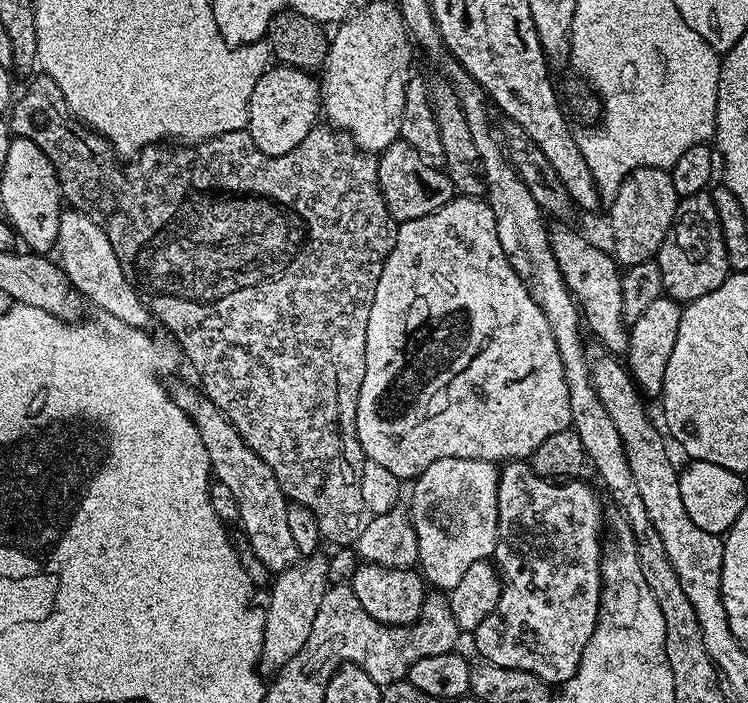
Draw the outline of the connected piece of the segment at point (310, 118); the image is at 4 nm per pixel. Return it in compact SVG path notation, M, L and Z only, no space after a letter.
M272 66L267 72L258 78L258 86L254 86L254 94L250 94L250 106L248 107L248 127L246 135L252 139L251 147L255 151L266 154L267 156L285 156L310 134L313 128L317 127L319 117L322 112L322 101L320 99L320 86L317 77L311 71L287 66Z

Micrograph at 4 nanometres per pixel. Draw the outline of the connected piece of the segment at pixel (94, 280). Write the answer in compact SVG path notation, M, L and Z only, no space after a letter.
M75 210L61 211L55 251L60 252L60 267L87 303L89 300L97 304L106 315L121 320L128 330L144 330L148 323L153 323L153 314L144 303L144 297L126 278L122 262L118 262L118 254L114 254L114 246L110 246L110 238L106 238L102 226L95 224L89 216Z

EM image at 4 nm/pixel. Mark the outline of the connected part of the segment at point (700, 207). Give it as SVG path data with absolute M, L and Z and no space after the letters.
M707 191L685 196L677 203L672 229L666 234L654 259L660 268L663 291L677 302L697 300L702 298L702 294L710 294L710 290L718 290L718 286L722 286L730 269L722 226Z

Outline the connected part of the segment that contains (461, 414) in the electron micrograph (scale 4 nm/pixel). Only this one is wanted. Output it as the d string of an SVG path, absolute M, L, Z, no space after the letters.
M457 195L446 206L426 214L422 218L405 220L397 227L394 250L386 258L386 266L382 266L382 278L378 278L378 290L374 290L374 306L370 306L370 322L366 322L366 378L362 378L362 390L358 394L358 410L356 411L356 429L358 430L358 442L362 446L367 459L378 462L378 466L390 470L402 482L415 481L417 476L421 476L433 462L438 462L438 458L474 458L475 460L491 460L493 462L507 462L510 460L527 461L538 450L541 442L550 438L550 434L558 434L558 430L566 430L572 422L570 414L570 390L566 386L566 374L562 370L562 358L558 354L558 342L554 342L554 334L550 330L550 322L546 322L546 314L542 314L542 306L534 302L534 298L526 290L522 278L510 266L506 254L502 254L502 242L498 242L498 230L494 226L494 210L490 210L487 199L475 200L472 196Z

